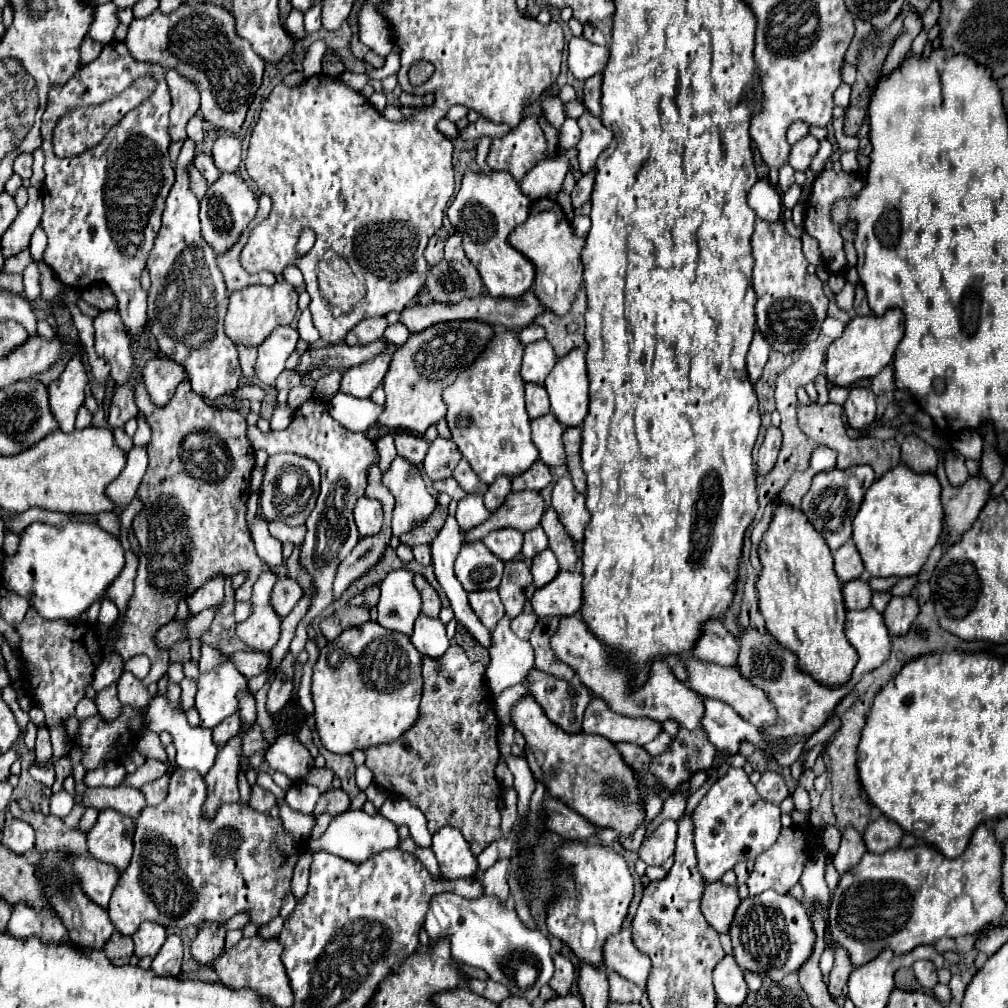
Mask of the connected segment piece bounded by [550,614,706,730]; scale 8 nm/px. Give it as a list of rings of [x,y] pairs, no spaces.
[[[576,614],[560,618],[560,628],[556,628],[556,632],[552,634],[550,648],[562,662],[566,662],[570,668],[574,668],[580,682],[590,692],[594,692],[596,696],[606,700],[606,704],[614,712],[620,712],[620,714],[632,716],[632,718],[646,716],[656,722],[674,720],[688,730],[702,728],[702,718],[704,718],[706,710],[704,710],[704,702],[702,702],[700,694],[692,692],[692,688],[688,688],[684,682],[680,682],[666,662],[654,662],[646,684],[632,692],[630,678],[624,676],[624,670],[612,668],[602,642],[588,632],[588,628],[582,624],[582,620]]]

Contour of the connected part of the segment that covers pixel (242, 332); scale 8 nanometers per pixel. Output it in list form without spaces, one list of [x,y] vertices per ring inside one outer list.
[[[276,282],[274,286],[248,286],[244,290],[230,294],[228,314],[226,314],[226,336],[234,344],[258,346],[262,344],[270,332],[278,326],[286,326],[294,320],[298,312],[298,292],[288,282]]]

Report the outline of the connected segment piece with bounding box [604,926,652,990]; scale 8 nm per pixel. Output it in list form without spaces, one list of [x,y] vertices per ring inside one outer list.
[[[624,926],[616,936],[610,936],[604,944],[604,968],[618,972],[638,988],[646,990],[652,962],[632,942],[630,928]]]

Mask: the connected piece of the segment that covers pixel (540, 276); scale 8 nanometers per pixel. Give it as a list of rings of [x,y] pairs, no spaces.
[[[542,198],[532,202],[528,220],[518,226],[508,236],[510,246],[514,246],[518,252],[528,256],[536,268],[536,282],[534,282],[534,294],[538,300],[556,314],[566,314],[570,310],[570,304],[582,284],[584,264],[582,264],[582,246],[584,238],[576,236],[568,218],[552,198]]]

